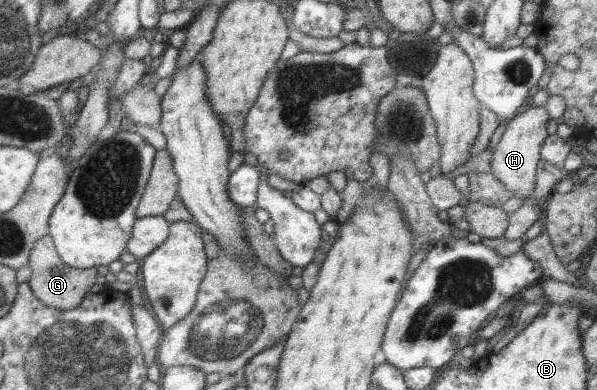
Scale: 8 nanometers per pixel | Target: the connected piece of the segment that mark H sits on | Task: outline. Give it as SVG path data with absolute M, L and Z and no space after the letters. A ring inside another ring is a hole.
M527 106L522 108L513 118L509 119L499 142L492 152L491 173L508 190L511 190L513 197L527 199L534 190L535 165L539 159L539 148L546 136L547 121L549 115L545 106Z

